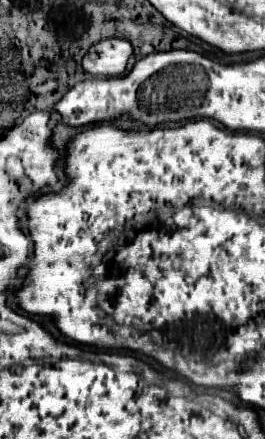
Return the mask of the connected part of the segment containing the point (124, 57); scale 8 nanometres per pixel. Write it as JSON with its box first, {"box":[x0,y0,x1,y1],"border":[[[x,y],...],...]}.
{"box":[82,38,132,76],"border":[[[108,38],[94,44],[84,56],[82,66],[92,76],[122,76],[132,56],[132,44],[124,38]]]}

